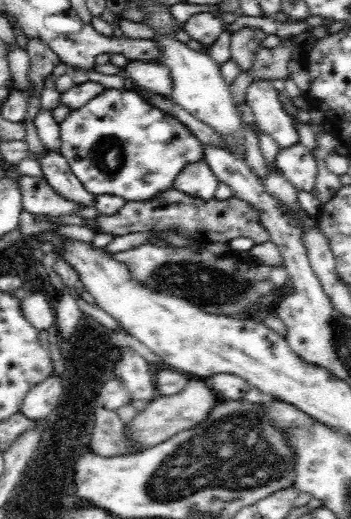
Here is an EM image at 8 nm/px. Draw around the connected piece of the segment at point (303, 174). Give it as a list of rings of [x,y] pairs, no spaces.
[[[300,142],[279,148],[275,165],[295,189],[310,193],[315,190],[318,163],[311,150]]]

